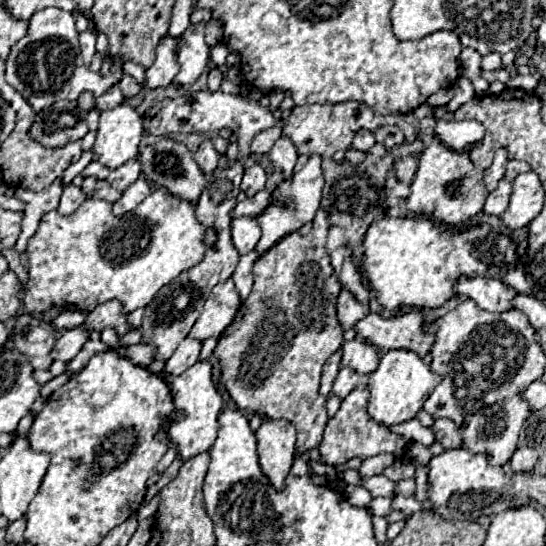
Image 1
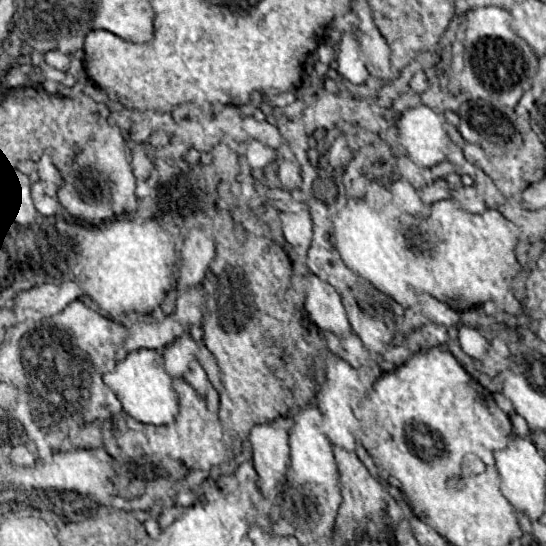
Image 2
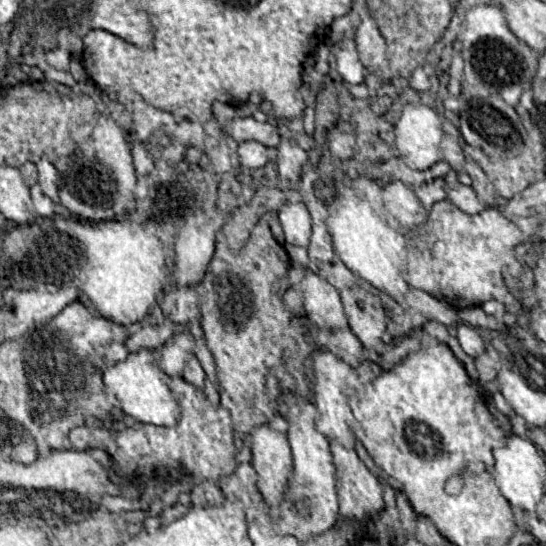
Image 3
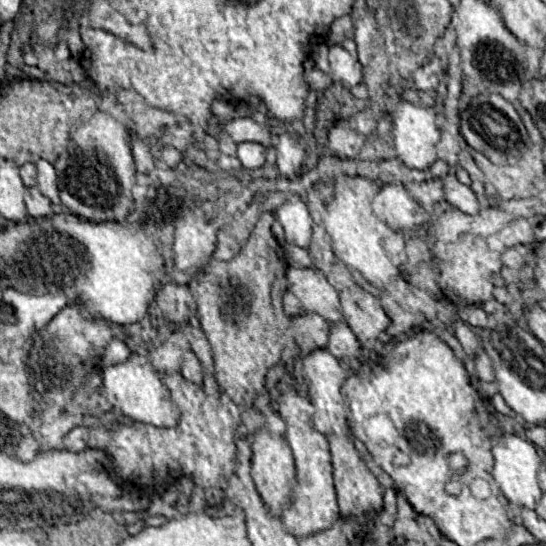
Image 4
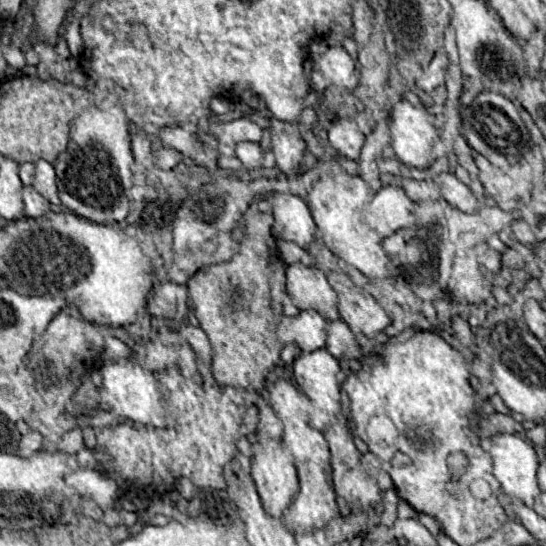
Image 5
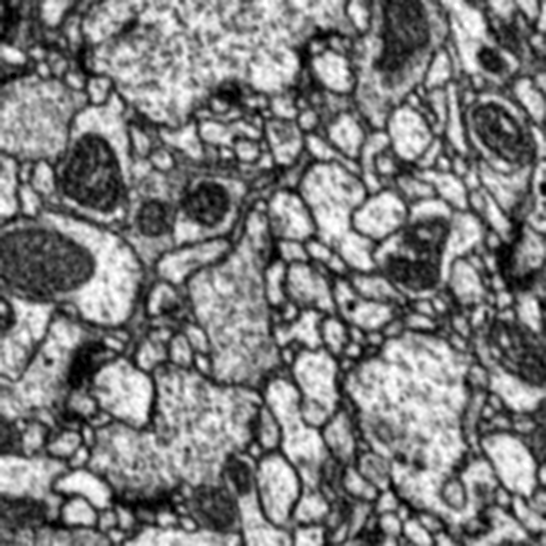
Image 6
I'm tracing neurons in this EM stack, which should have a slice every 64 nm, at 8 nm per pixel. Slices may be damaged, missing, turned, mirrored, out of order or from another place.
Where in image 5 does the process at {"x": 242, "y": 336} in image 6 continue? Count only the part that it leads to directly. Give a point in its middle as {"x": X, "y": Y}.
{"x": 233, "y": 301}

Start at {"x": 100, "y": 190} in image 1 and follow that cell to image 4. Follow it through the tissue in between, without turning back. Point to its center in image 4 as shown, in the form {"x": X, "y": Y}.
{"x": 429, "y": 195}

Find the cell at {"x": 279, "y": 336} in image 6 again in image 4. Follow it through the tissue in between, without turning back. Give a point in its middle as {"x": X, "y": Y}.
{"x": 312, "y": 332}

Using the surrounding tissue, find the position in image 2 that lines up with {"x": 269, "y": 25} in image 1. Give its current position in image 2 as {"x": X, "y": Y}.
{"x": 276, "y": 25}

